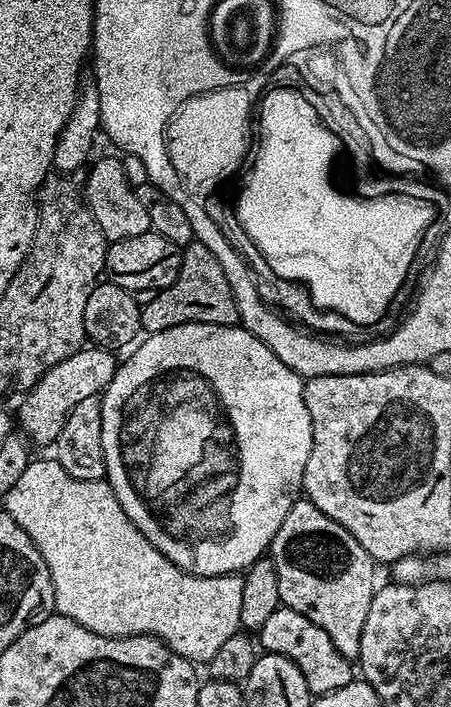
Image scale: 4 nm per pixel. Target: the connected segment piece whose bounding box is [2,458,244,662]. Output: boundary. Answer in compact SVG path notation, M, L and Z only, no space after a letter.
M32 458L18 482L2 497L2 508L30 534L38 554L42 554L54 586L56 612L86 626L86 630L103 636L156 636L170 650L193 662L214 658L226 638L241 631L243 575L195 576L174 566L126 518L126 510L122 510L107 479L86 482L70 478L55 458Z

